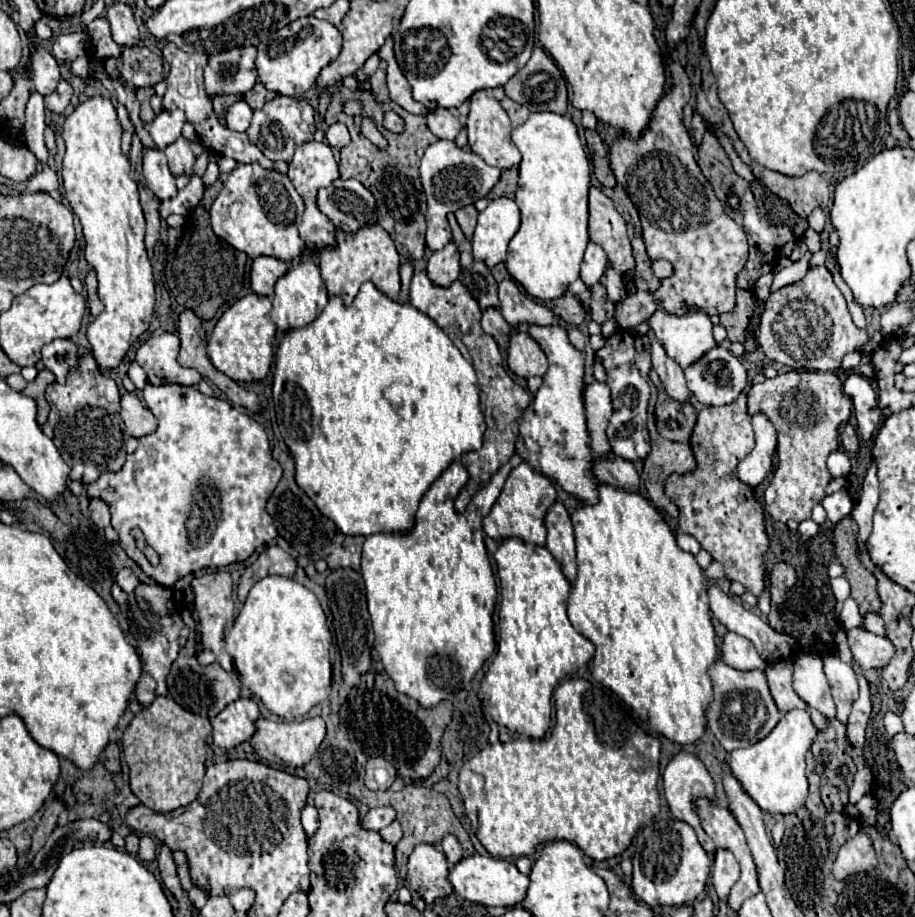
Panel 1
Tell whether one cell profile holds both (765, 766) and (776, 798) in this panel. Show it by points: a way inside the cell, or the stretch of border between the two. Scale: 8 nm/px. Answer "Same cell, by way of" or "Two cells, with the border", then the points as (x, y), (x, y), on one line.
Same cell, by way of (775, 782)

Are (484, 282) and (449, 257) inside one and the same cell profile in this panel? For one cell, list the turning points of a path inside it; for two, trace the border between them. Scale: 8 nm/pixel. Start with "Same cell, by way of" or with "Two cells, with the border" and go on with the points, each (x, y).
Two cells, with the border (452, 241), (457, 245), (460, 254), (460, 274), (458, 277), (458, 281)

